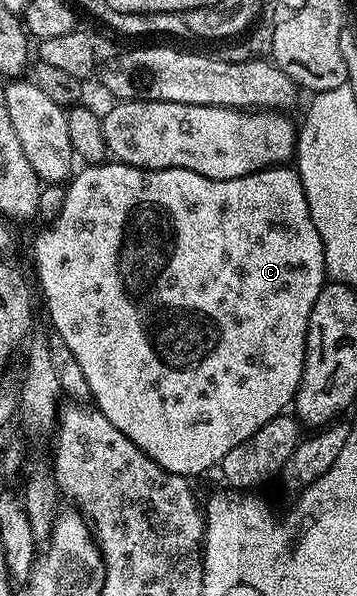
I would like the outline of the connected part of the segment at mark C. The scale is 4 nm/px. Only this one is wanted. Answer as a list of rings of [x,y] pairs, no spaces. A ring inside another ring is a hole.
[[[119,161],[93,163],[83,169],[85,171],[77,170],[71,176],[64,192],[62,209],[58,212],[56,218],[47,224],[48,228],[45,231],[37,233],[36,240],[32,243],[32,263],[36,266],[36,279],[40,282],[40,291],[44,294],[45,305],[48,306],[48,315],[52,318],[51,330],[60,335],[62,341],[66,341],[66,349],[70,349],[70,353],[74,353],[74,361],[78,361],[78,365],[82,368],[82,373],[86,377],[88,395],[90,399],[93,399],[91,402],[94,404],[95,410],[102,412],[106,421],[110,421],[110,425],[114,425],[114,429],[118,429],[118,433],[126,433],[126,437],[130,437],[130,441],[134,441],[134,445],[138,445],[138,449],[145,451],[159,467],[170,473],[193,477],[192,475],[200,475],[203,471],[210,470],[211,467],[213,470],[222,461],[222,457],[226,457],[226,453],[230,453],[230,449],[234,449],[234,445],[246,441],[246,437],[250,437],[250,433],[258,433],[258,429],[262,429],[262,425],[266,425],[266,421],[285,414],[293,406],[296,390],[302,381],[302,369],[306,361],[306,329],[310,321],[310,309],[314,309],[314,301],[318,301],[318,293],[323,289],[326,282],[326,272],[322,237],[318,237],[318,229],[314,229],[314,221],[310,217],[310,205],[306,201],[300,172],[291,166],[281,165],[279,167],[267,167],[261,171],[233,179],[211,179],[186,169],[171,167],[161,171],[150,171],[143,167],[131,167],[129,163]]]

